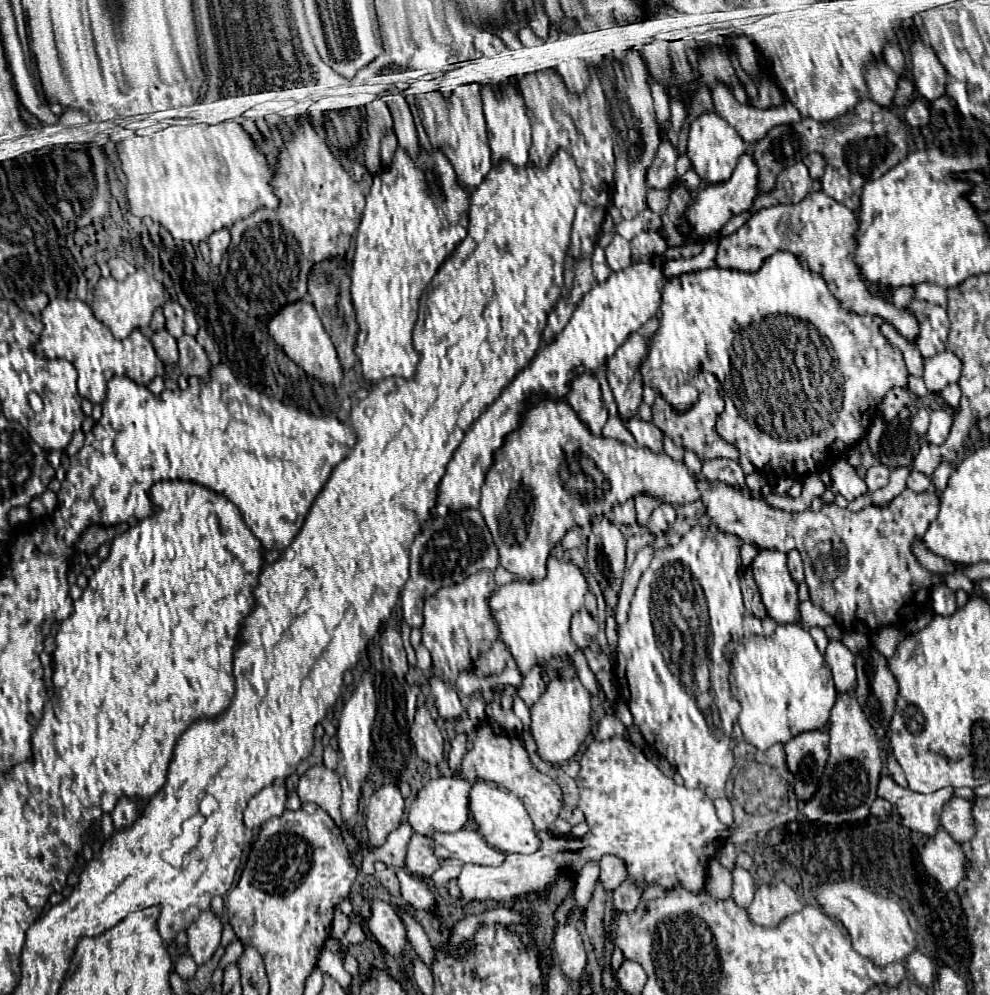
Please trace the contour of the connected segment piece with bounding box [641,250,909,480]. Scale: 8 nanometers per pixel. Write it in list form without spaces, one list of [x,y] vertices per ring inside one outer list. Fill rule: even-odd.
[[[779,250],[769,256],[757,272],[719,270],[713,266],[671,278],[667,288],[663,288],[661,314],[661,326],[651,338],[649,356],[641,366],[643,382],[659,390],[676,410],[679,408],[679,412],[684,412],[693,404],[685,404],[683,390],[685,386],[693,384],[694,376],[702,372],[701,364],[705,370],[717,376],[725,392],[731,392],[731,388],[743,388],[743,384],[751,384],[751,390],[755,390],[757,384],[763,384],[759,376],[767,376],[767,380],[771,380],[767,402],[773,410],[773,424],[779,426],[779,438],[787,438],[787,444],[791,444],[791,456],[787,456],[787,468],[783,468],[783,472],[795,472],[795,480],[803,478],[803,472],[817,474],[819,468],[827,468],[827,460],[833,458],[835,452],[845,452],[849,446],[863,440],[889,388],[907,388],[909,372],[903,354],[899,348],[889,344],[889,340],[879,330],[885,320],[881,316],[859,316],[855,312],[847,312],[831,294],[823,276],[805,268],[787,250]],[[817,346],[825,346],[833,360],[825,360]],[[797,376],[803,376],[803,382],[797,382]],[[807,404],[819,404],[815,412],[819,412],[823,420],[825,416],[831,416],[831,424],[823,422],[823,428],[813,432],[813,426],[807,420],[813,416],[813,410],[807,408]],[[785,408],[787,428],[783,426]]]

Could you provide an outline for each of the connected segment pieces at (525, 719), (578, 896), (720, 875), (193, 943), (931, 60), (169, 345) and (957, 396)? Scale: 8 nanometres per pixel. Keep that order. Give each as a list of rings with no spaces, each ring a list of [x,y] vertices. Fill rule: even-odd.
[[[515,696],[513,712],[521,718],[521,722],[523,722],[523,732],[531,734],[531,708],[529,708],[529,706],[519,698],[519,696]]]
[[[595,860],[585,862],[585,866],[581,868],[581,872],[577,876],[577,882],[575,882],[575,900],[577,900],[579,908],[587,906],[597,878],[599,878],[599,864]]]
[[[711,860],[709,864],[709,882],[705,886],[705,890],[713,896],[713,898],[729,898],[731,896],[731,872],[721,868],[721,864],[717,860]]]
[[[201,912],[186,930],[189,952],[197,964],[207,962],[221,944],[221,920],[211,912]]]
[[[917,36],[911,46],[911,54],[913,54],[913,82],[917,86],[917,92],[927,102],[941,98],[947,86],[947,70],[939,62],[933,48]]]
[[[159,330],[159,332],[153,334],[151,342],[153,342],[153,348],[155,348],[159,360],[163,360],[165,366],[175,368],[177,362],[179,362],[179,354],[177,354],[177,342],[175,342],[175,338],[173,338],[167,330]]]
[[[949,384],[949,386],[941,392],[941,396],[943,396],[943,400],[945,400],[951,408],[957,408],[959,402],[961,402],[961,388],[959,388],[959,384]]]

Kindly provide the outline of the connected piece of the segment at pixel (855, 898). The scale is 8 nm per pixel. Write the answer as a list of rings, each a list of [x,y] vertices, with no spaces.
[[[851,880],[827,882],[819,888],[815,888],[815,894],[817,894],[817,900],[823,906],[823,910],[829,916],[835,916],[837,920],[843,922],[843,926],[847,928],[847,932],[853,940],[853,948],[861,956],[869,958],[875,966],[883,968],[893,962],[903,962],[903,960],[907,960],[907,956],[911,952],[917,950],[915,930],[909,926],[905,912],[901,910],[901,906],[895,900],[877,896],[877,894],[869,892],[867,888],[863,888],[861,884],[851,882]]]

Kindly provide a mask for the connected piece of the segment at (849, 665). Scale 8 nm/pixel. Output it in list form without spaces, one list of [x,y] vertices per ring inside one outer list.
[[[829,640],[825,650],[825,662],[829,664],[837,692],[855,692],[855,658],[853,652],[841,640]]]

